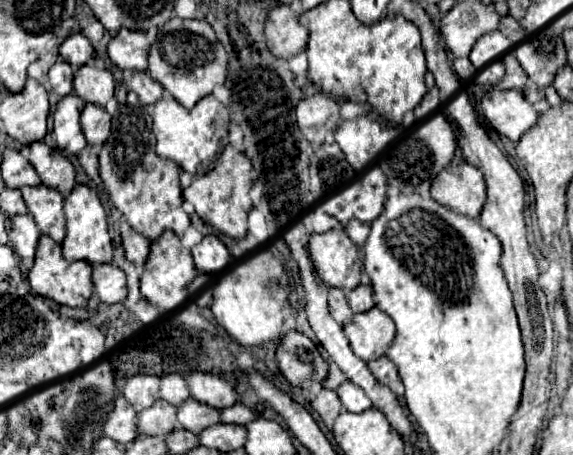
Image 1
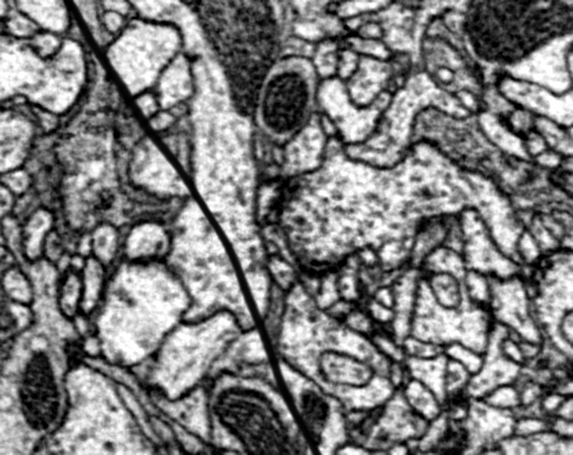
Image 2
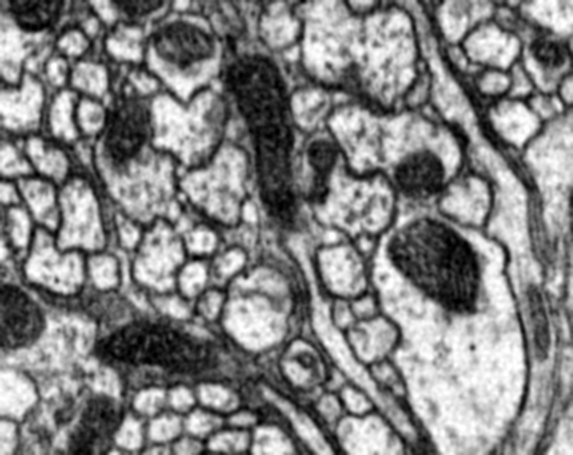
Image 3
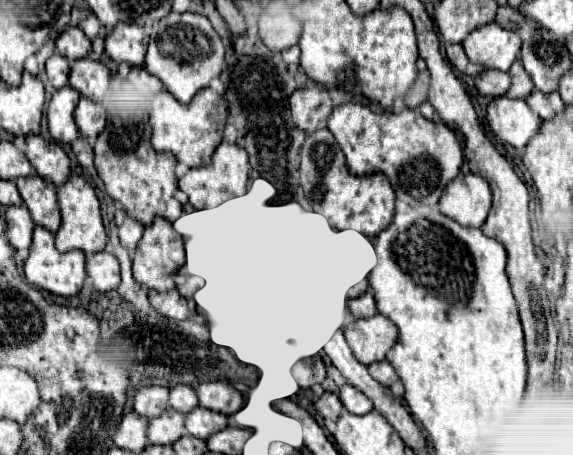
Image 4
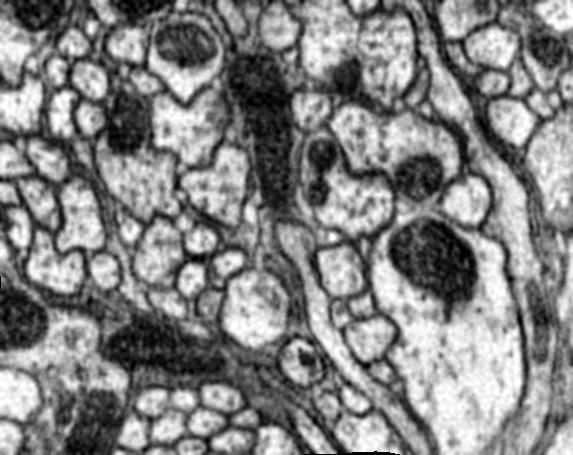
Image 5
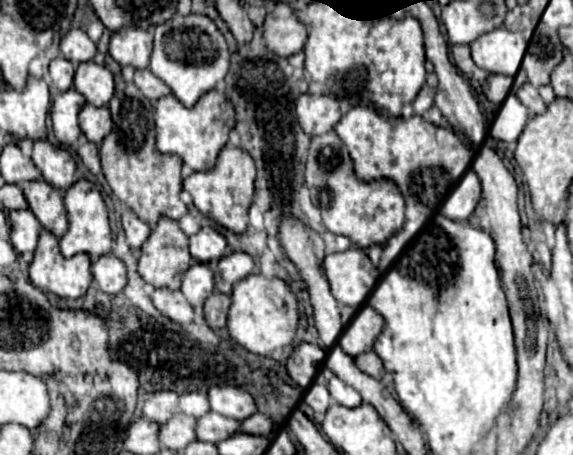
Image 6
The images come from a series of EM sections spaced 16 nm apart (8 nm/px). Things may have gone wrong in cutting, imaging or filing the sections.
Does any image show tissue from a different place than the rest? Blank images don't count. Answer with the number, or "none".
2

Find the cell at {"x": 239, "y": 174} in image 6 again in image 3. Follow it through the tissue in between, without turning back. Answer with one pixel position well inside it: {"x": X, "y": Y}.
{"x": 216, "y": 190}

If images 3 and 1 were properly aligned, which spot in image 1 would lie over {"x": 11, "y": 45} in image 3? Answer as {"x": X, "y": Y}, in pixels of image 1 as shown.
{"x": 14, "y": 50}

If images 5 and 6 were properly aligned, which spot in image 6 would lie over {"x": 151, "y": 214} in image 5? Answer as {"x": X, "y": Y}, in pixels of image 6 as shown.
{"x": 157, "y": 218}

